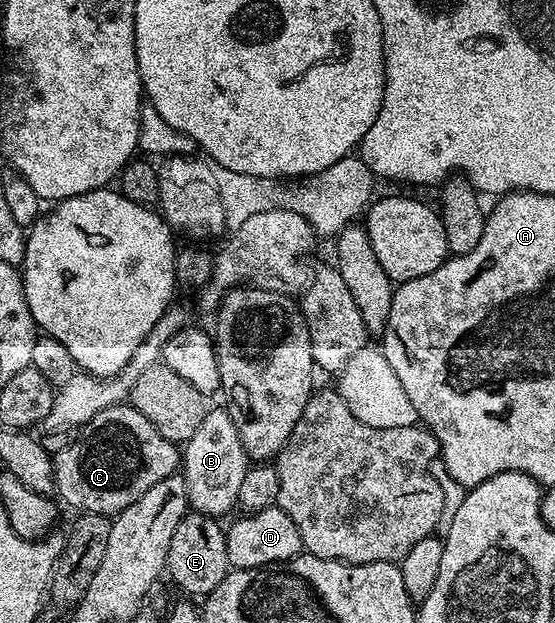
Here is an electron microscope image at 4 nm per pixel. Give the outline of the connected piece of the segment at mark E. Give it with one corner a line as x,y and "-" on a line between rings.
187,512
183,520
175,528
171,536
171,548
167,548
167,574
173,577
173,582
182,590
182,595
201,594
207,596
229,575
231,569
227,556
226,531
221,530
220,521
216,517
205,514

